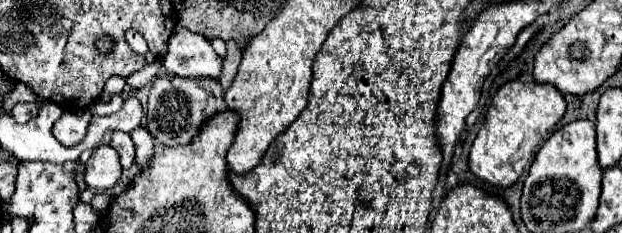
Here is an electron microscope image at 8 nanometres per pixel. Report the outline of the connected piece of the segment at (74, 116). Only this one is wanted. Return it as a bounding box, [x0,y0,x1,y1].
[53,109,91,147]

